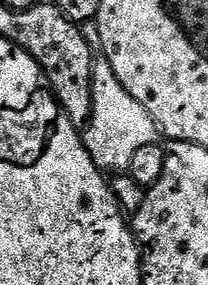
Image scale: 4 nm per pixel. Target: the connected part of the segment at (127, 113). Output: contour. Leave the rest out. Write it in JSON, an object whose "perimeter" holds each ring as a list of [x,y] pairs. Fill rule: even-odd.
{"perimeter":[[[100,53],[93,57],[93,112],[83,128],[83,138],[87,153],[91,153],[95,165],[105,173],[128,172],[135,152],[159,139],[157,123],[151,113],[147,113],[147,109],[143,109],[143,105],[139,105],[123,85],[119,85],[115,69],[111,69],[107,57]]]}

